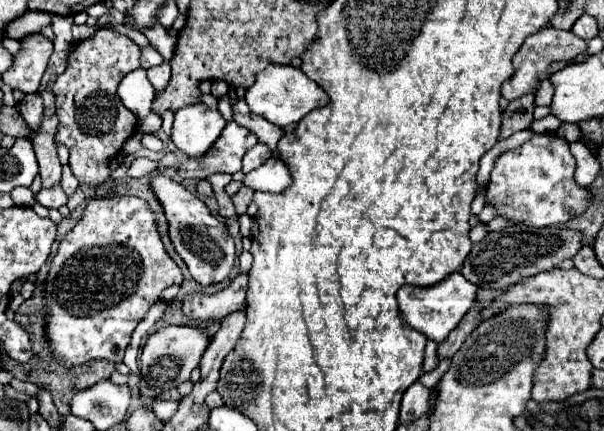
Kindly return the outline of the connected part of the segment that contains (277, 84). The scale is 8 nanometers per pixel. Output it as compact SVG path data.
M273 63L257 75L257 81L245 93L245 101L255 115L265 117L269 123L275 123L277 127L287 127L289 123L301 121L309 111L325 107L329 103L329 95L315 81L311 81L301 69L293 65Z

